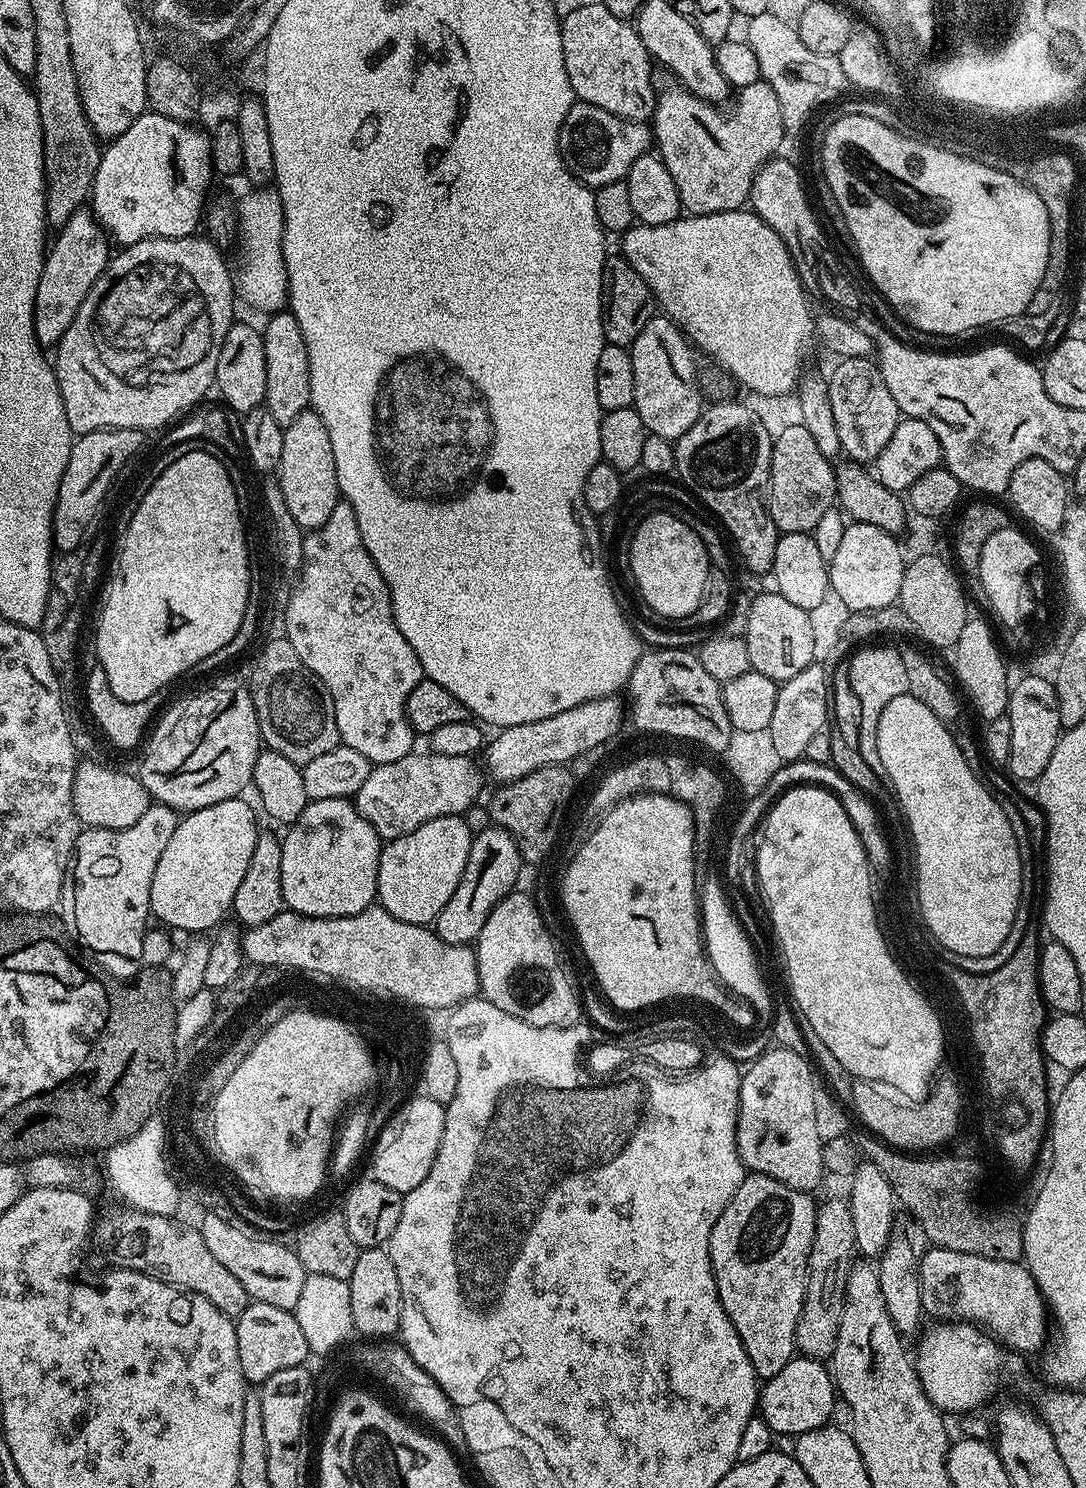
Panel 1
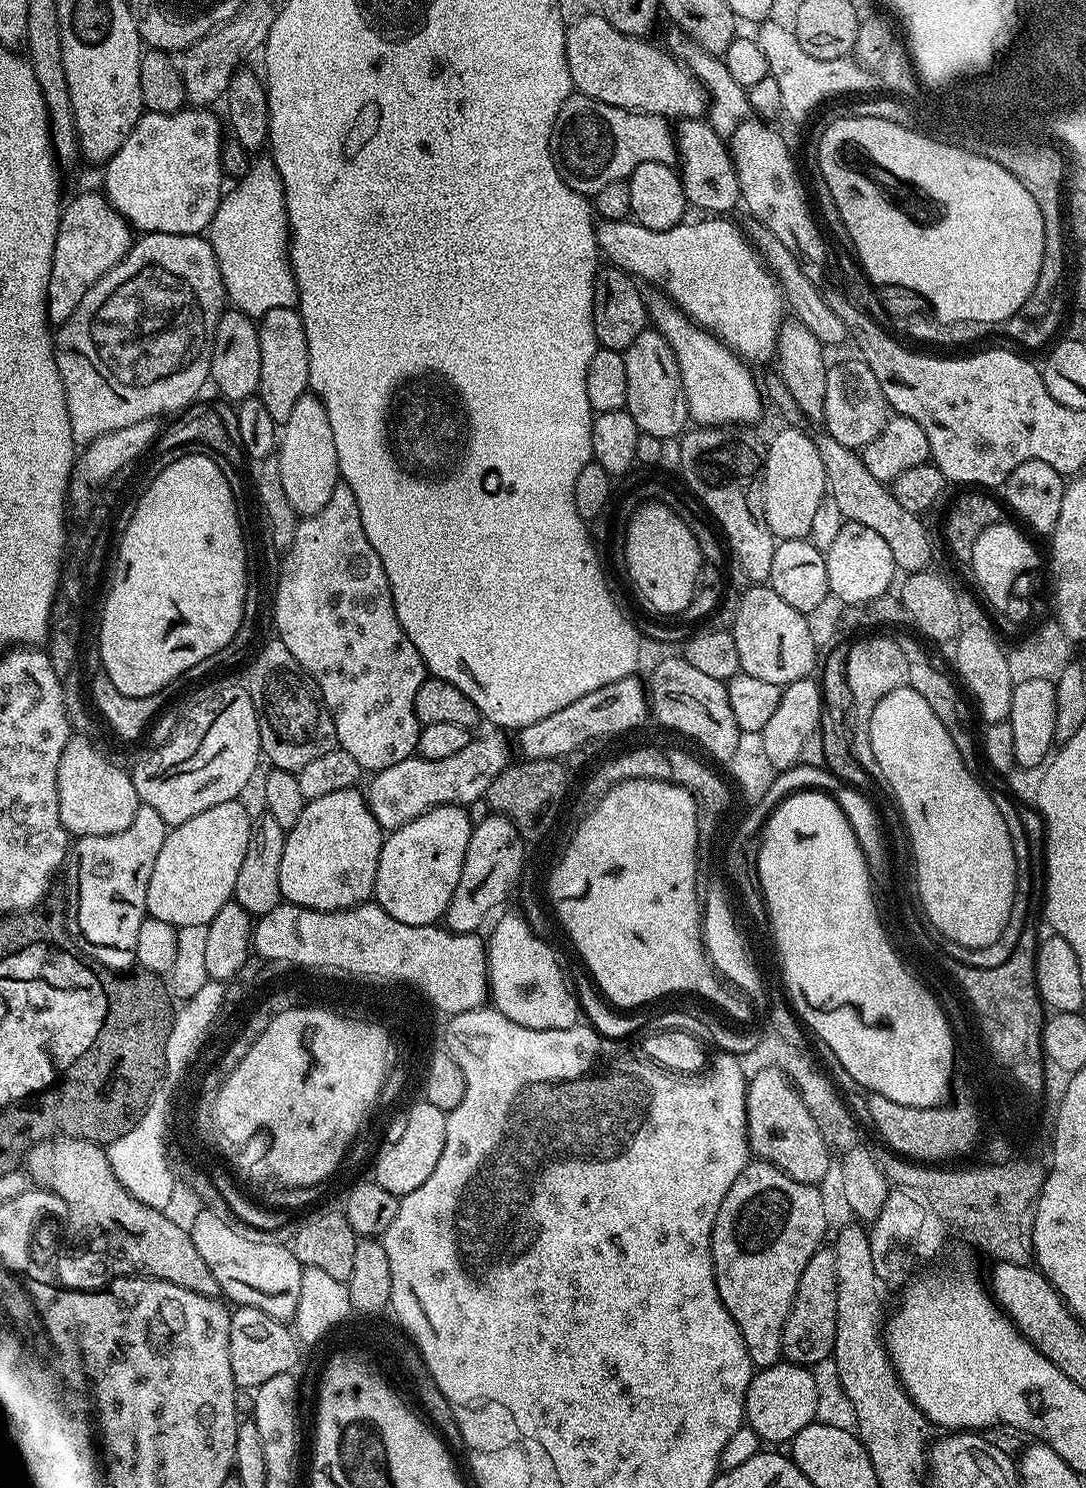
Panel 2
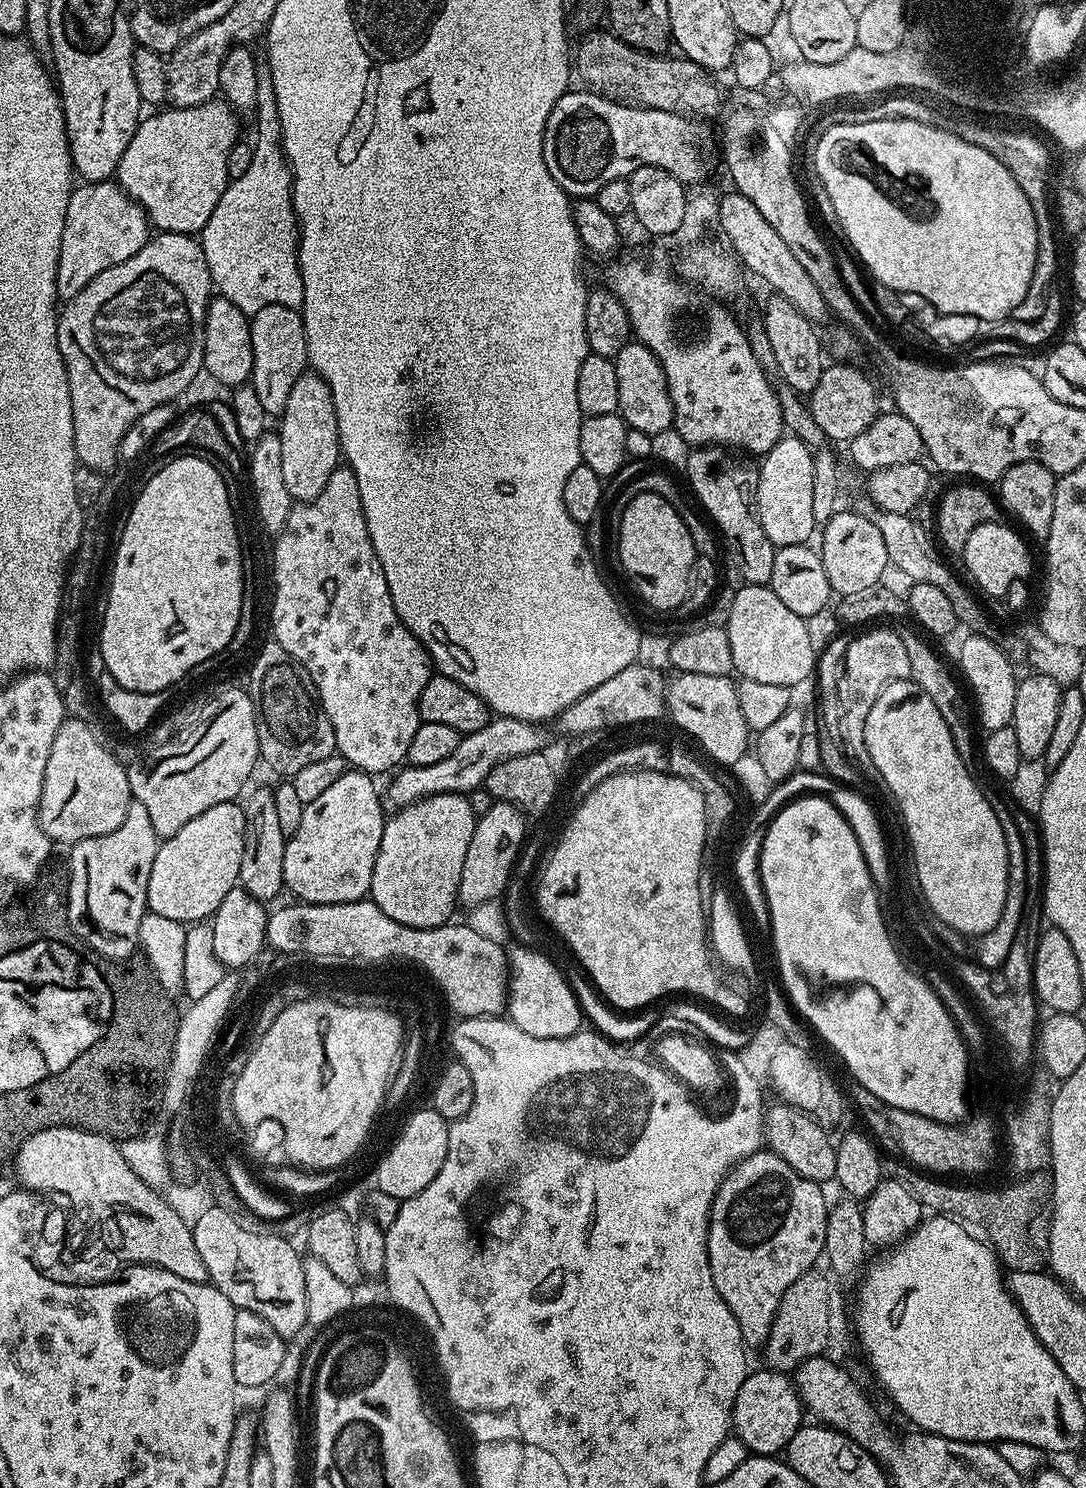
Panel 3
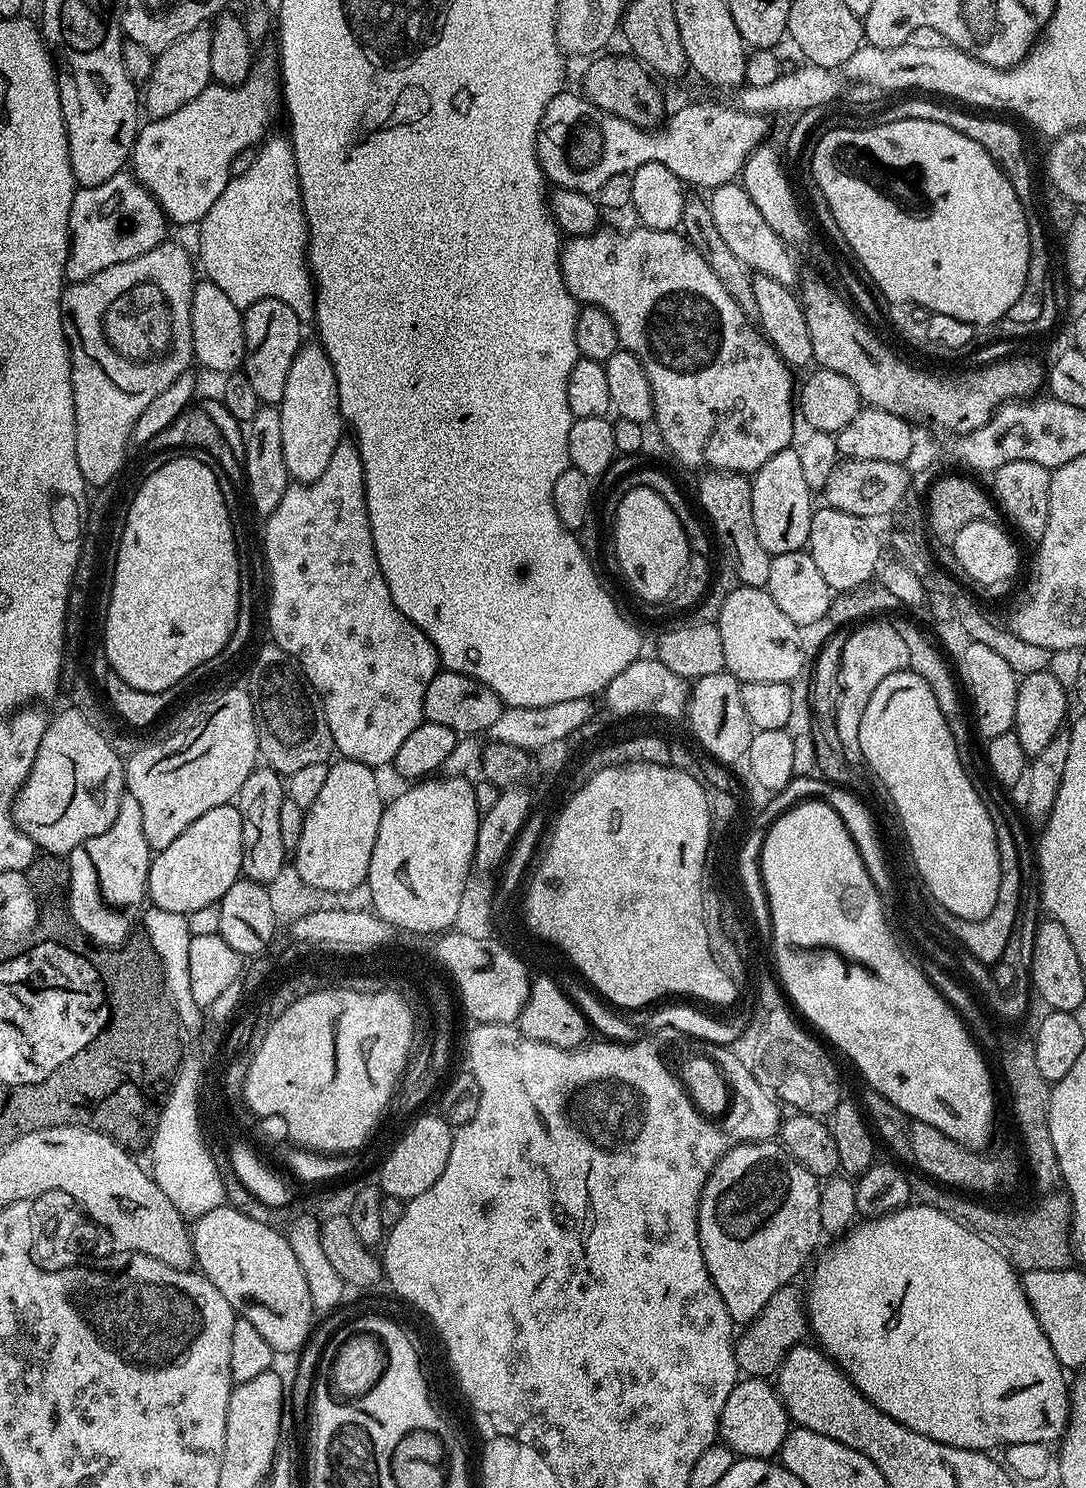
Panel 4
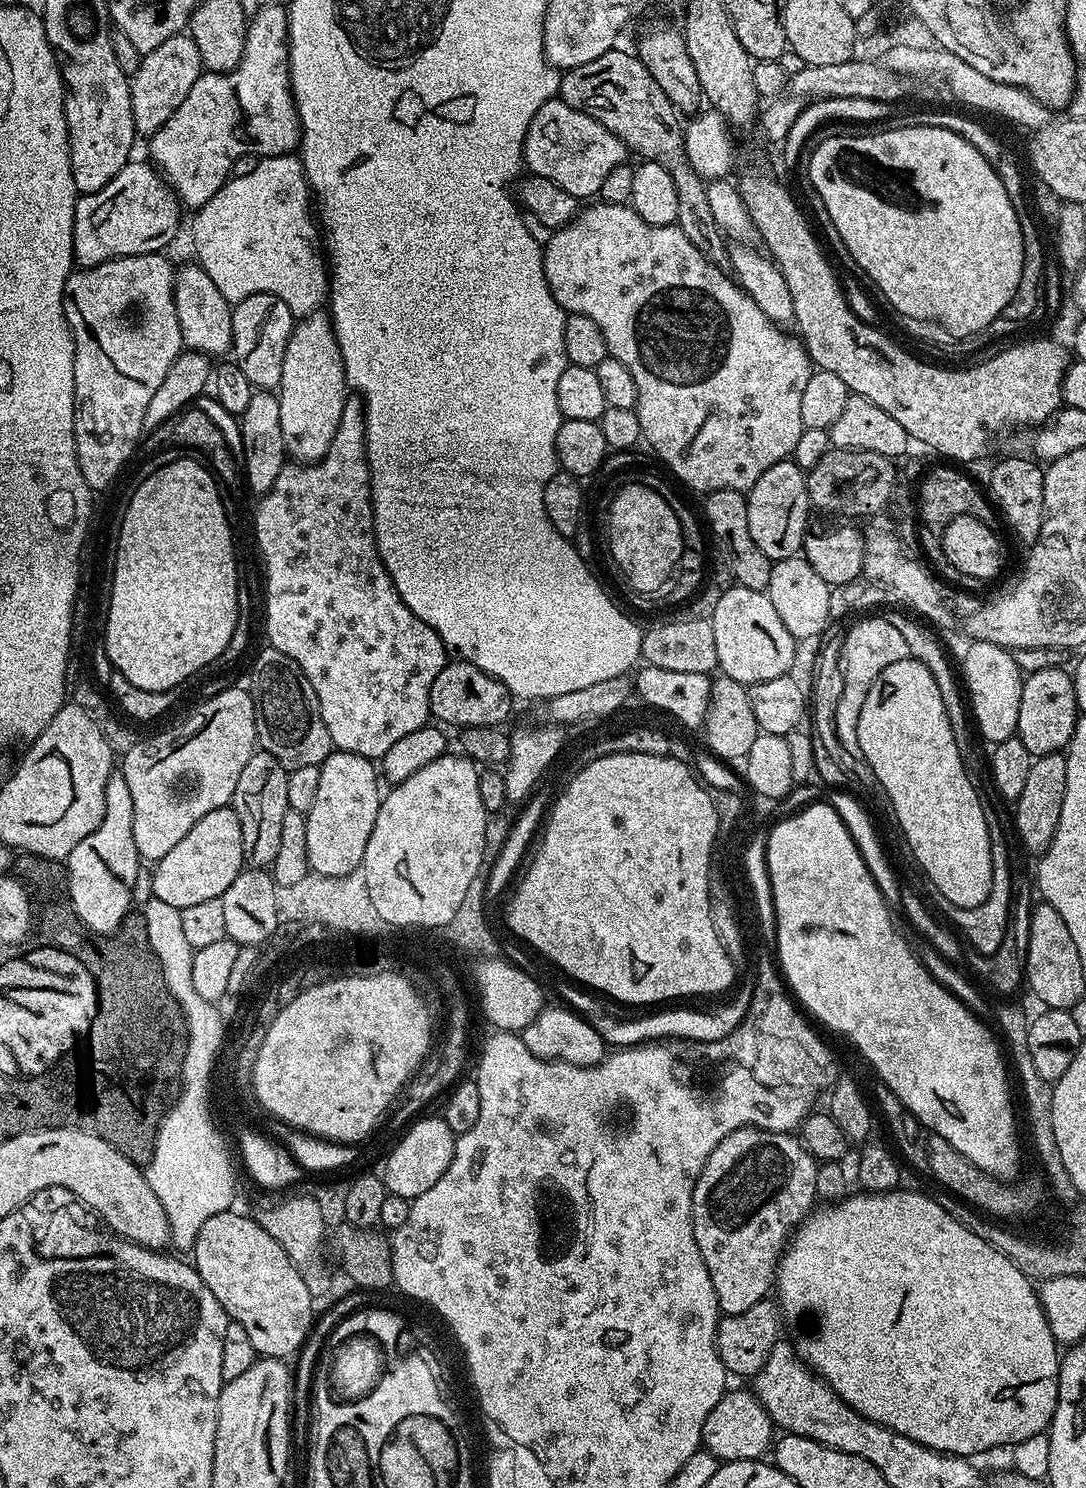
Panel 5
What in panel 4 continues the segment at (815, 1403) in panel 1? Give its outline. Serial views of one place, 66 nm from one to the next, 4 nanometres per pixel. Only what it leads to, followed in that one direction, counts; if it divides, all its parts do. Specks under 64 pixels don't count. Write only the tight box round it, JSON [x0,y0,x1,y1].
[719,1376,790,1460]

